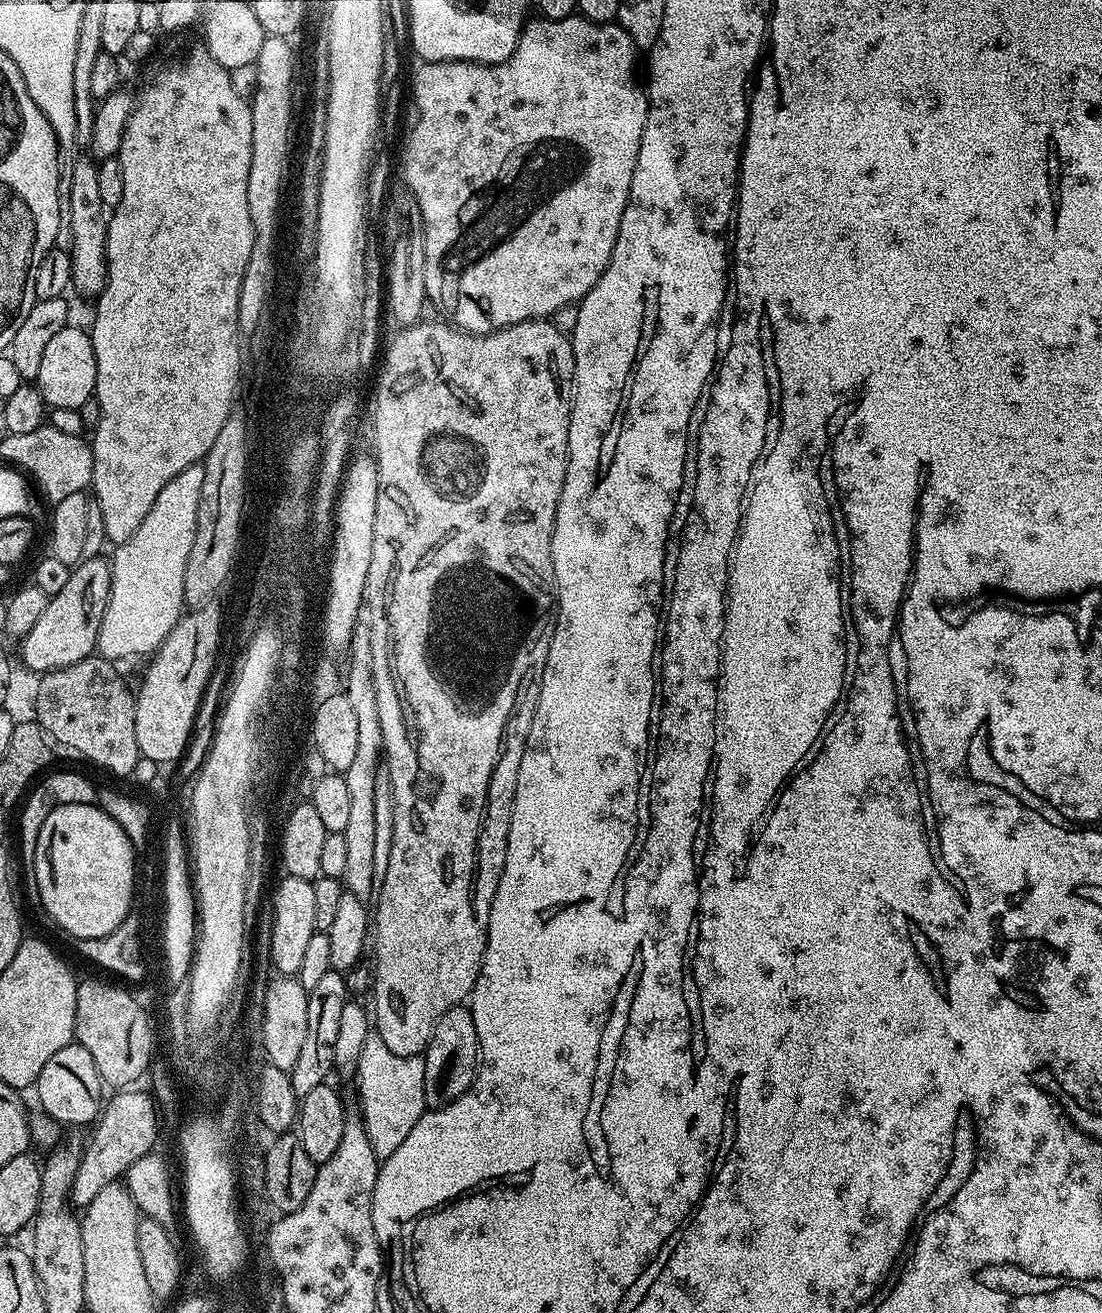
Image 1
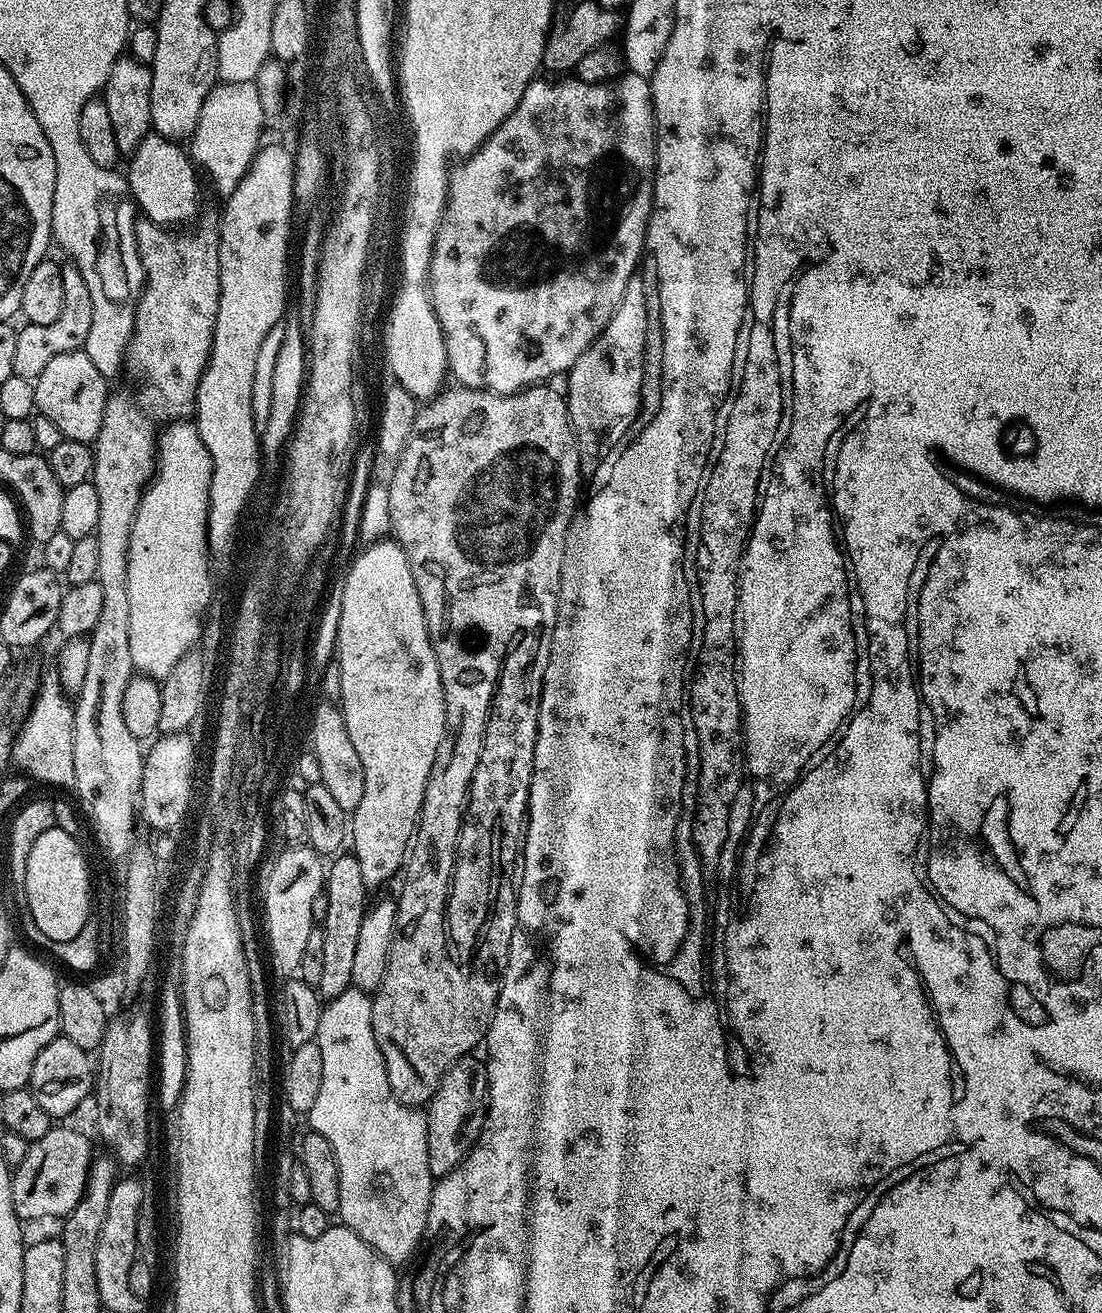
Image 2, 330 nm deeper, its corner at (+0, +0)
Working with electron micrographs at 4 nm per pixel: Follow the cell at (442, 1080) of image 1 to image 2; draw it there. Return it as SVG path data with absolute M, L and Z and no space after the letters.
M469 1054L458 1058L446 1070L441 1078L436 1093L426 1105L428 1117L428 1157L430 1158L430 1174L434 1178L445 1176L454 1170L468 1156L468 1151L474 1147L480 1137L480 1131L484 1125L486 1105L488 1103L488 1070L483 1059L475 1060L475 1055Z

